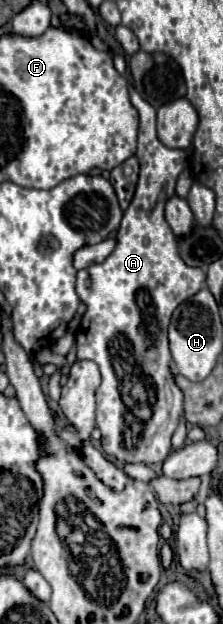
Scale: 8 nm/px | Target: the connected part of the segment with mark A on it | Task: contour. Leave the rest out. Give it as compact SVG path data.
M128 85L130 101L140 113L140 129L138 129L138 161L140 161L140 181L134 193L134 199L124 213L124 219L118 229L118 245L114 253L100 265L90 265L78 271L76 291L82 303L86 303L86 313L82 317L80 329L76 333L76 359L94 361L100 369L102 383L96 391L96 421L102 433L104 451L118 459L130 463L162 463L172 449L172 433L178 427L182 407L182 391L170 377L170 349L168 349L168 323L172 311L200 291L204 283L202 269L188 267L176 249L176 239L170 225L164 219L166 199L174 195L176 179L180 171L188 165L190 153L182 149L168 149L156 137L156 109L146 103L138 91Z

